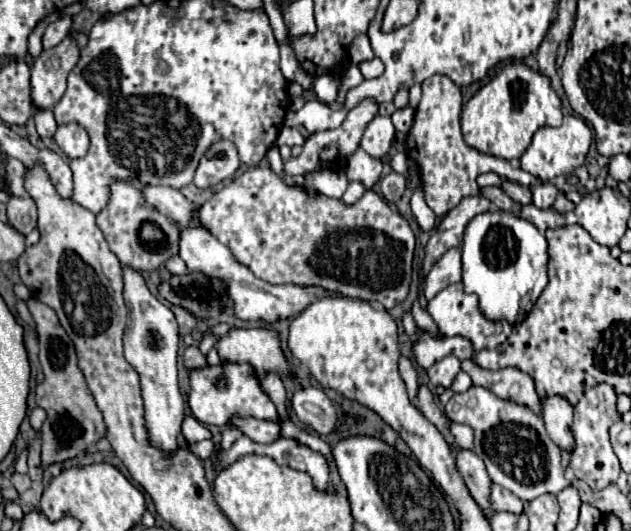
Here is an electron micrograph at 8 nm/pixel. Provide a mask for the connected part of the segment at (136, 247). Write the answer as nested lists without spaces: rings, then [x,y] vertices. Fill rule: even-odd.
[[[118,181],[112,185],[110,203],[96,215],[96,225],[104,233],[110,251],[126,265],[142,271],[156,271],[164,265],[166,259],[178,255],[180,231],[174,221],[166,215],[160,215],[156,207],[152,207],[144,195],[140,195],[140,187],[128,181]],[[138,231],[138,235],[136,235]]]

